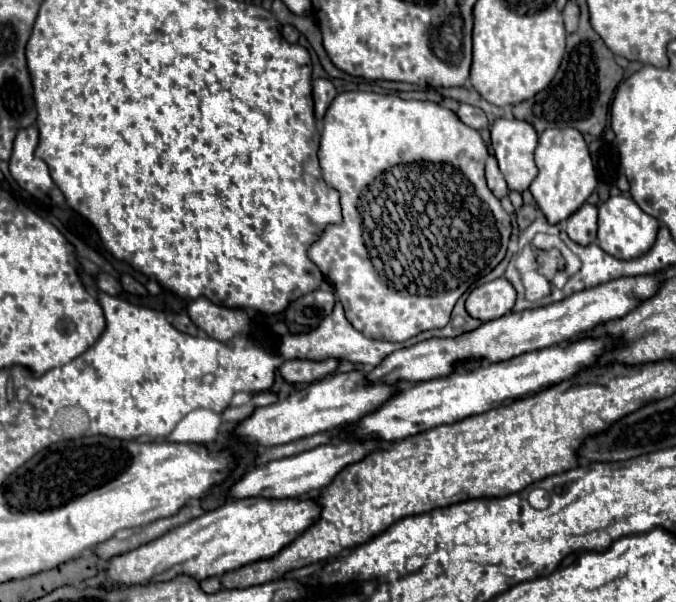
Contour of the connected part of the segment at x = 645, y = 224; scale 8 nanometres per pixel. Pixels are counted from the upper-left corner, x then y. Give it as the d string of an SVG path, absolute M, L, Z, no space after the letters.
M612 196L608 198L604 204L600 204L598 208L598 246L612 254L614 258L620 260L628 260L628 258L640 258L640 254L644 254L644 250L652 248L652 242L656 242L656 230L660 228L660 222L642 212L640 206L630 198L630 196Z

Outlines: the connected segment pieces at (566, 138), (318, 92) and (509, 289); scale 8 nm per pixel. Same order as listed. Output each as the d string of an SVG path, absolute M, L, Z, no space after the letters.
M574 128L544 130L538 138L534 162L538 166L538 176L530 184L530 192L536 200L538 210L544 214L548 224L558 224L568 220L596 188L596 172L582 134Z
M314 80L314 116L316 120L322 120L326 108L336 98L336 90L330 80Z
M500 276L492 282L474 288L466 300L466 310L470 312L470 316L488 322L508 314L514 302L516 302L514 286L504 276Z

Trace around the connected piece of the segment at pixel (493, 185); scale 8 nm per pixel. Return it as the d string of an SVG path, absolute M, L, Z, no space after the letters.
M490 156L486 160L486 182L488 182L488 188L494 192L496 198L504 198L508 194L508 186L506 186L506 180L504 176L500 174L498 170L498 162L494 156Z

